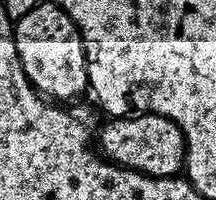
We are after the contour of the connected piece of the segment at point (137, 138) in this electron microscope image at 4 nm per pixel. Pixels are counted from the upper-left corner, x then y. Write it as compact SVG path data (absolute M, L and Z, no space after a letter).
M141 112L132 114L130 116L120 116L118 118L111 118L106 121L108 124L104 126L100 132L97 132L97 148L106 159L110 160L112 164L120 164L122 168L132 168L138 172L144 172L147 176L179 176L184 171L185 161L187 159L187 139L183 136L183 131L177 126L175 120L170 120L164 116L159 116L156 112Z

